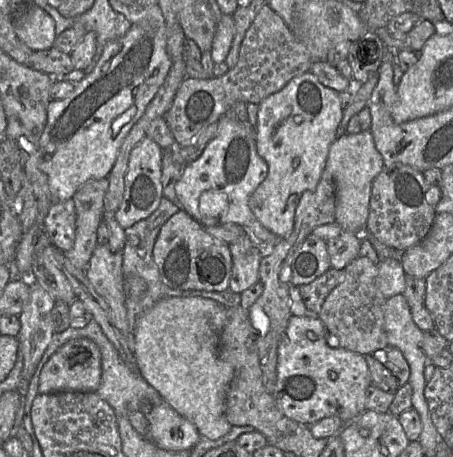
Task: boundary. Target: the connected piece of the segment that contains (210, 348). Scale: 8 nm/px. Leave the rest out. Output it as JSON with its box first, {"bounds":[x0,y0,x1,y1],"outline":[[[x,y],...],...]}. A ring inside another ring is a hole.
{"bounds":[133,297,233,440],"outline":[[[164,297],[142,312],[133,327],[137,370],[161,398],[195,425],[201,437],[217,440],[232,428],[225,416],[233,366],[218,354],[218,336],[228,308],[202,297]]]}

